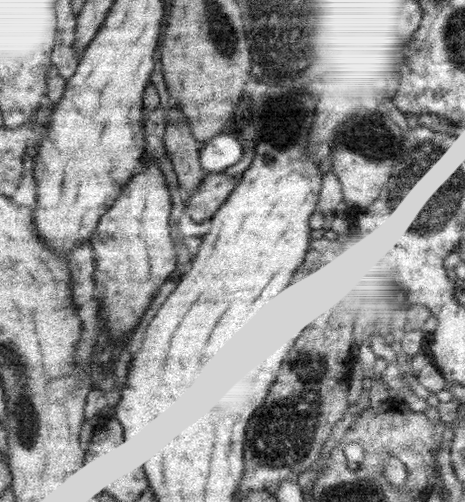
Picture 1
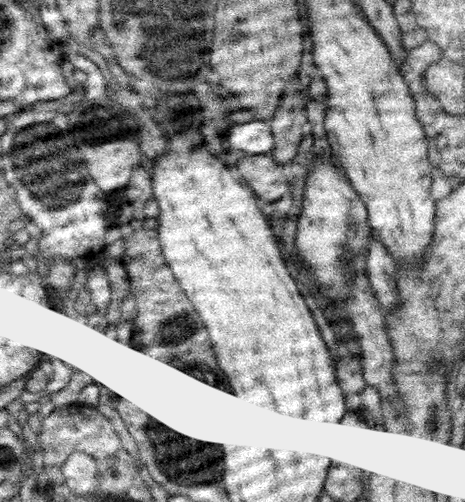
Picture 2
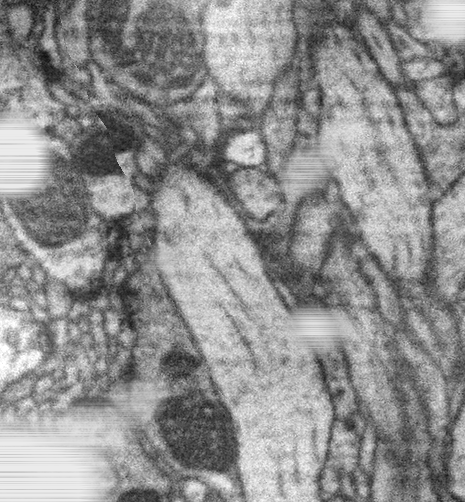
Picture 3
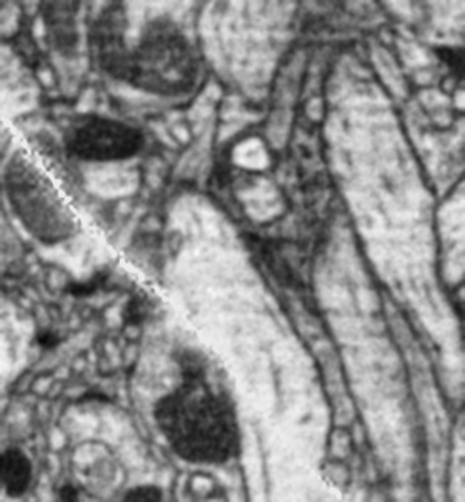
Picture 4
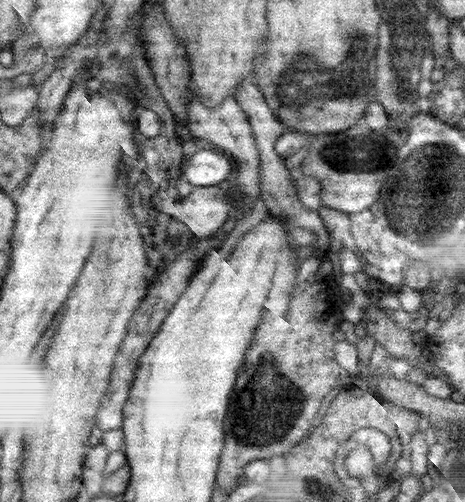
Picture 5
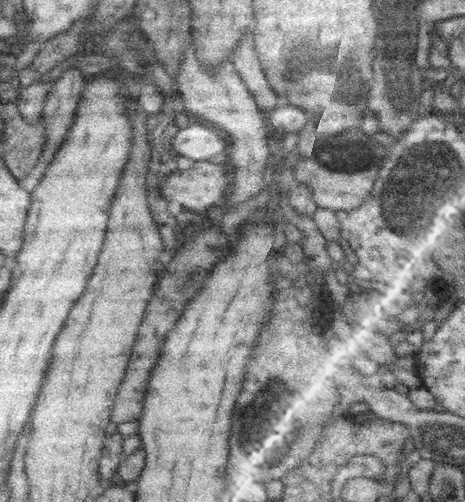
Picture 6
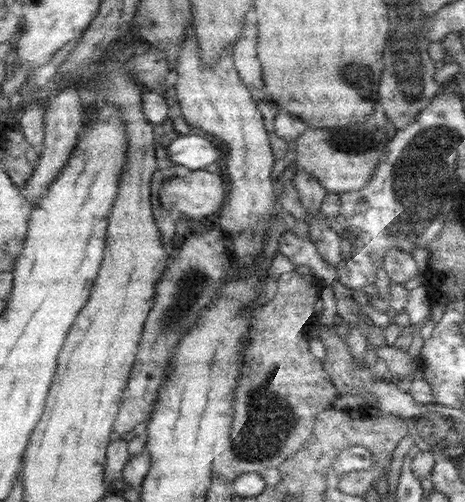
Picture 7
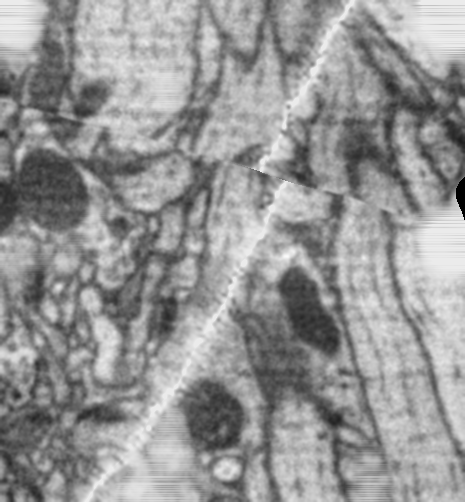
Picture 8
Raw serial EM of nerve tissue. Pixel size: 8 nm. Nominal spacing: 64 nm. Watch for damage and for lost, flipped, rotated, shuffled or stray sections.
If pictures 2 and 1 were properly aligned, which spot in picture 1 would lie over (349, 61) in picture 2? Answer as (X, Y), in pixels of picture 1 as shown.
(116, 73)

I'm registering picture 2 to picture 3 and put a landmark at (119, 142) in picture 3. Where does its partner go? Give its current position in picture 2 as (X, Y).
(129, 134)

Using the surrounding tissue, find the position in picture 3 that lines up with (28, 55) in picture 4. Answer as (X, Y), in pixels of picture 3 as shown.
(37, 70)

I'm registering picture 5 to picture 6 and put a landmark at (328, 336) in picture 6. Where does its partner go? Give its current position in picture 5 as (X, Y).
(333, 336)

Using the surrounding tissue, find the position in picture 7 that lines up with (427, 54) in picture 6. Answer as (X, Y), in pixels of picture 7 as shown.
(435, 36)

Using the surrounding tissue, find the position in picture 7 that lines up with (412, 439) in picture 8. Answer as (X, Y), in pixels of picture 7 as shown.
(78, 430)

